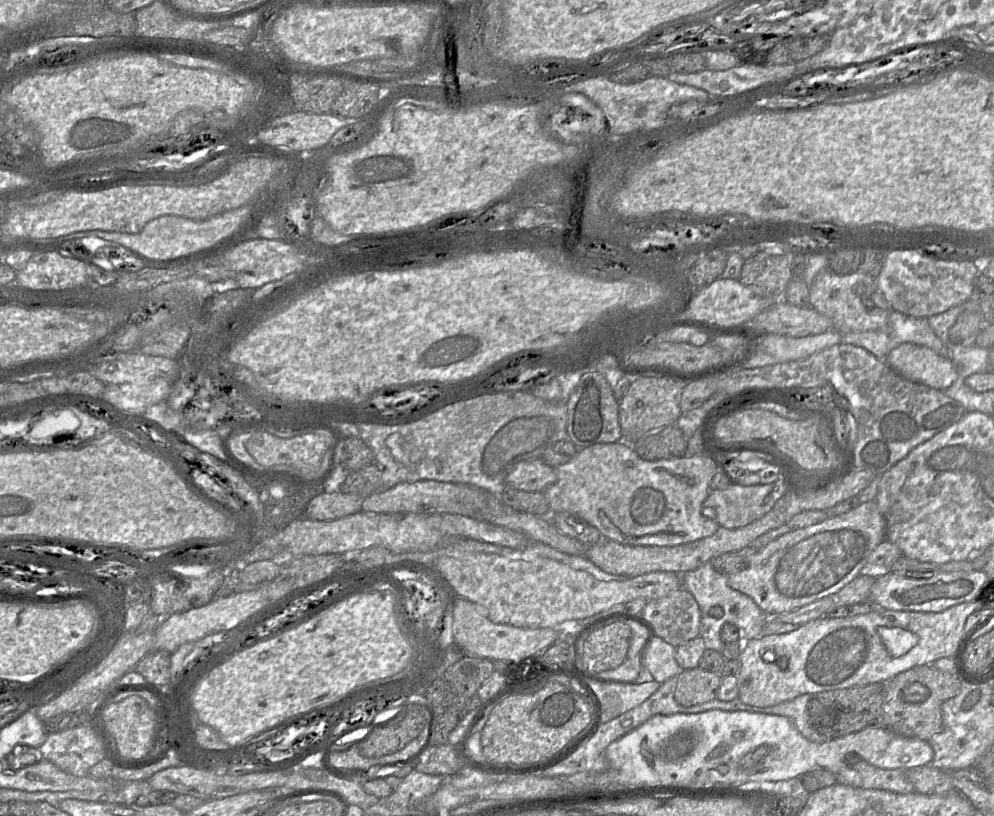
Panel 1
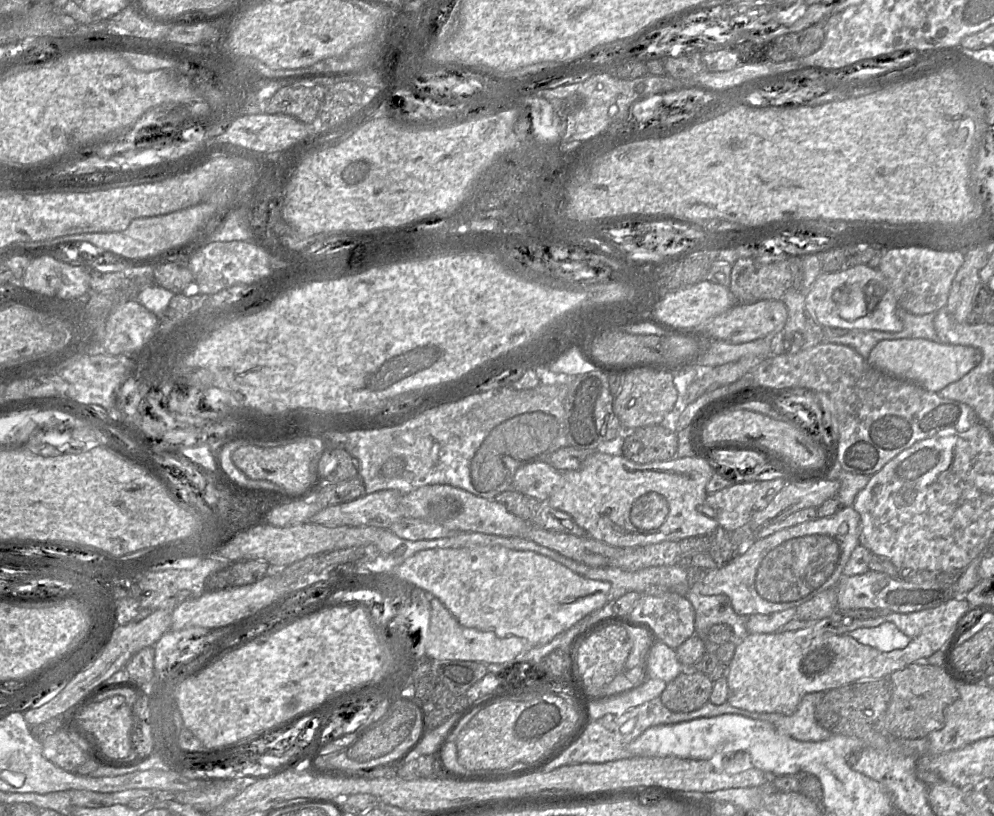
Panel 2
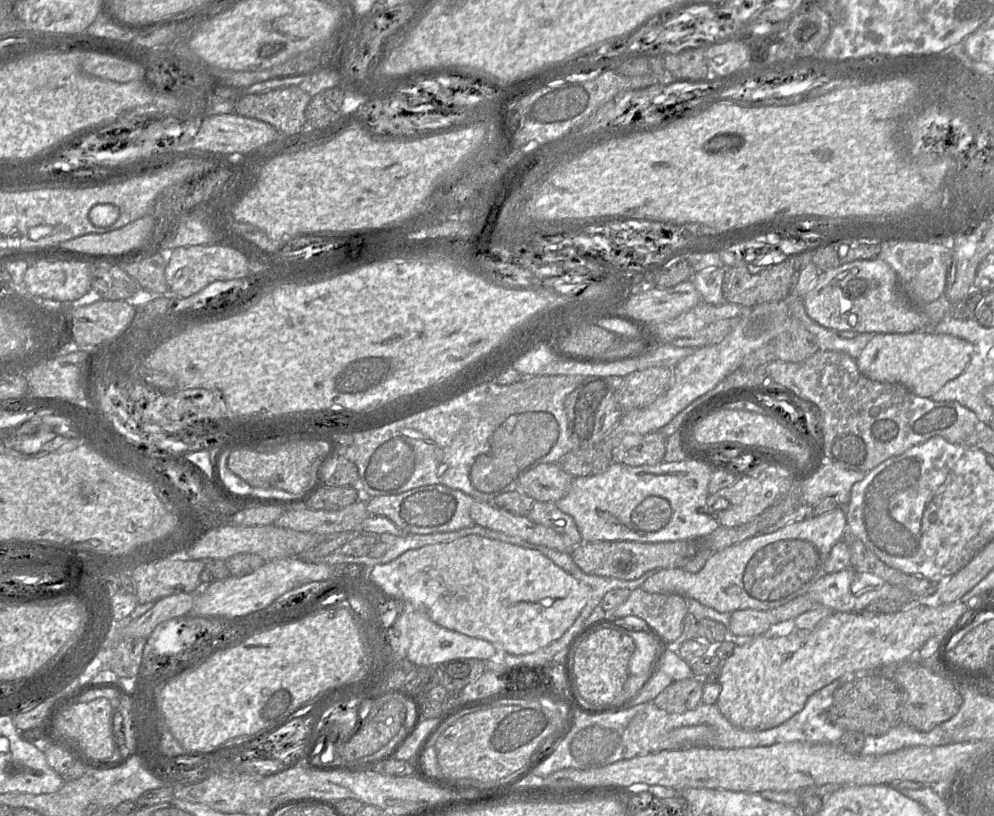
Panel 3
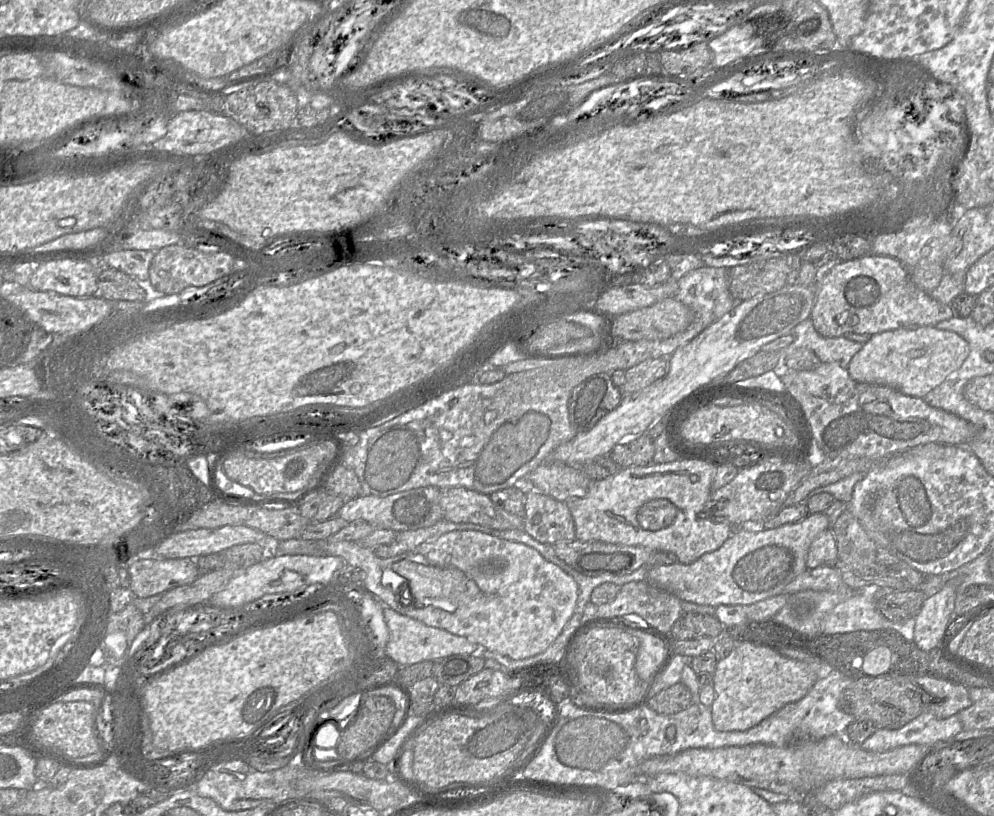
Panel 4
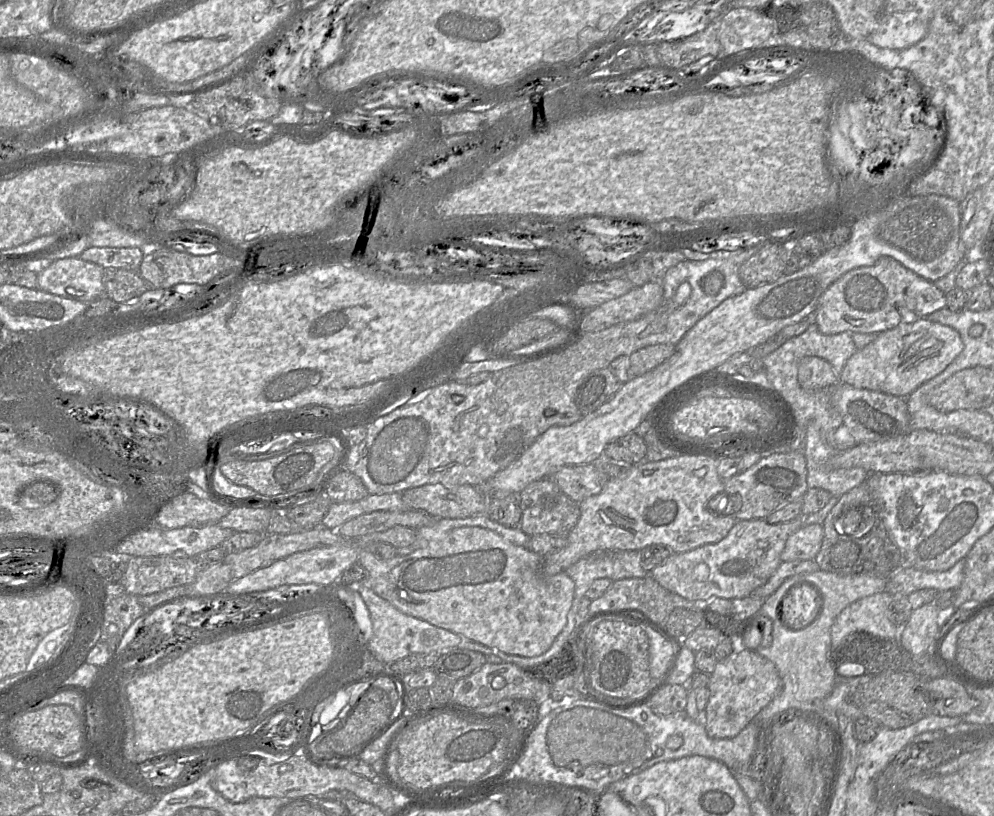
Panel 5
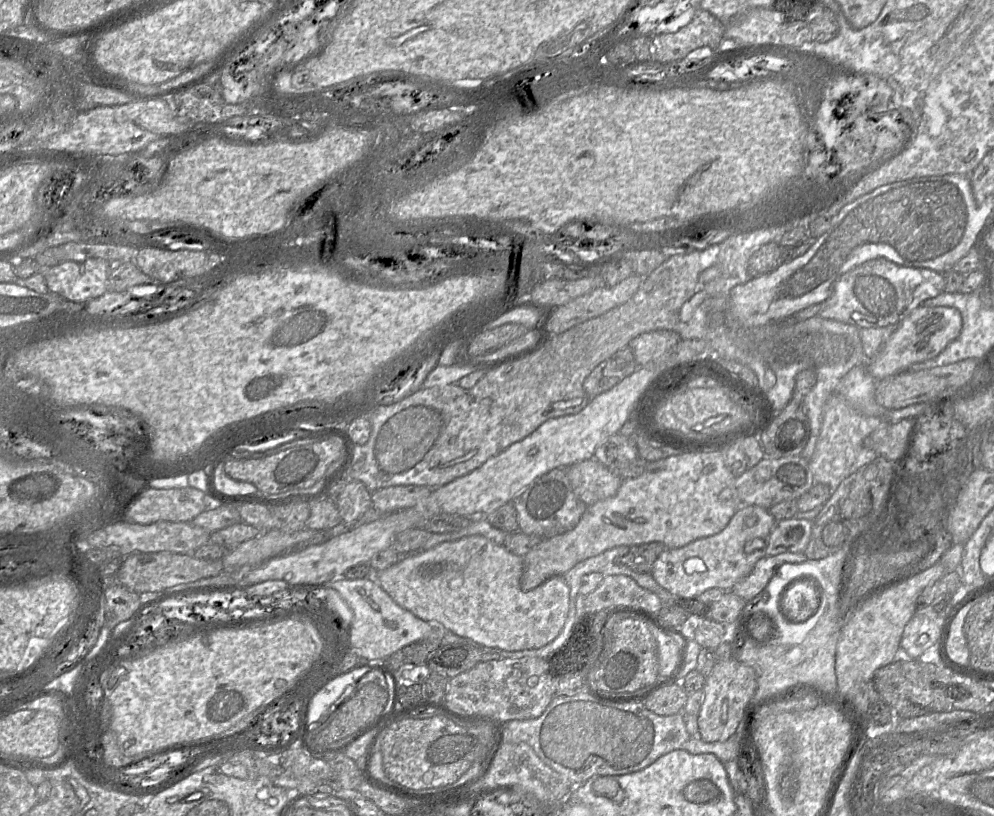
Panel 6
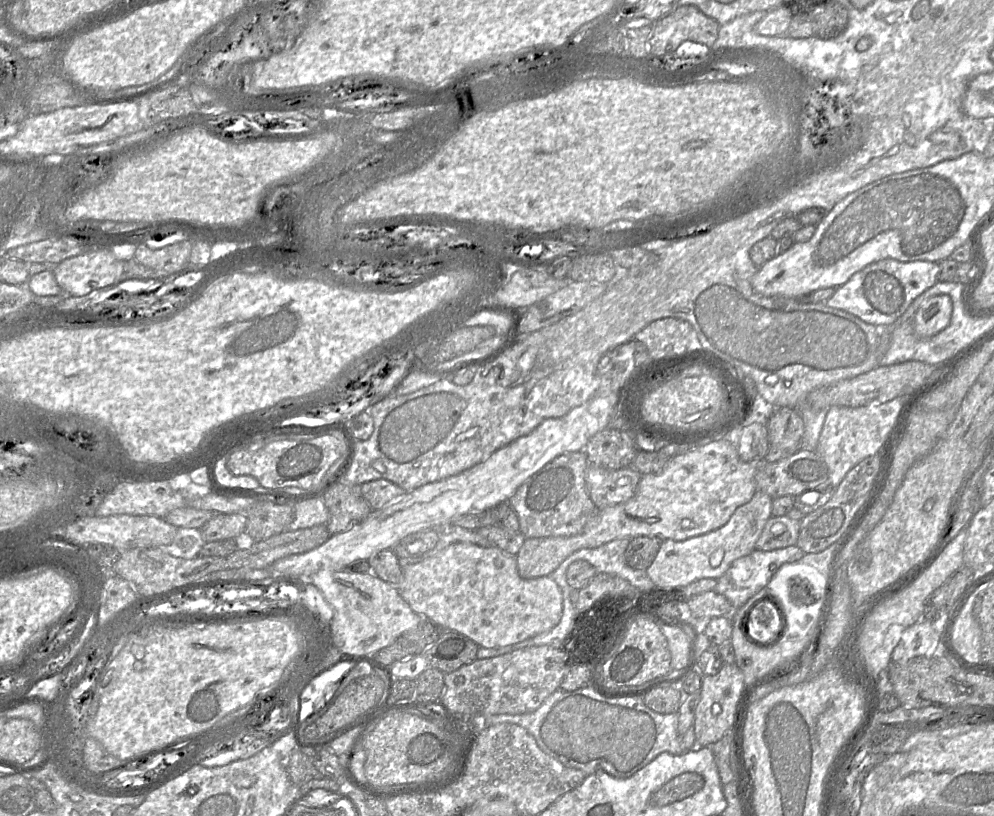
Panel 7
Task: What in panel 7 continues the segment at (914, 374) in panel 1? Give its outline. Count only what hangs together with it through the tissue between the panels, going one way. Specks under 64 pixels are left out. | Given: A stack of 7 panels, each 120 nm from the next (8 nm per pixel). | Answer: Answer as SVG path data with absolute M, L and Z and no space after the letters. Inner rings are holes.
M948 295L926 299L913 317L915 333L923 338L936 335L949 325L952 310L952 300Z

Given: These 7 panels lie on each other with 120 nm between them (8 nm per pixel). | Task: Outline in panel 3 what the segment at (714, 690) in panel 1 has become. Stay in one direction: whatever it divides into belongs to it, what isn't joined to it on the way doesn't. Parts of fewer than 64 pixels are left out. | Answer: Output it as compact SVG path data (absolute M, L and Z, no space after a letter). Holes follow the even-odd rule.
M698 678L673 682L665 688L653 703L668 713L682 714L702 703L703 683Z

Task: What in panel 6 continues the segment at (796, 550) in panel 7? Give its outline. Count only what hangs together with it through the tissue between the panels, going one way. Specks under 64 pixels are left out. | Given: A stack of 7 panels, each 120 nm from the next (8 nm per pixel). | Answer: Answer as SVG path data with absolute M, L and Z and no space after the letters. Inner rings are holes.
M781 553L776 556L765 556L755 564L749 575L734 585L731 591L748 602L766 588L783 564L799 564L806 560L808 559L804 553Z

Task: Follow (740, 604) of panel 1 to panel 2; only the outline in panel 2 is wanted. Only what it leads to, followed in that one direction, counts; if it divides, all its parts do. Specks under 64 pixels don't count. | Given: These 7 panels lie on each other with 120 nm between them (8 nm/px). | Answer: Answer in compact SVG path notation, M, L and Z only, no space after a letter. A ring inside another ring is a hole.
M689 591L686 598L695 611L695 634L706 642L707 652L716 652L719 647L707 641L707 632L715 624L730 625L737 640L748 634L746 629L748 616L736 614L726 595L702 595Z

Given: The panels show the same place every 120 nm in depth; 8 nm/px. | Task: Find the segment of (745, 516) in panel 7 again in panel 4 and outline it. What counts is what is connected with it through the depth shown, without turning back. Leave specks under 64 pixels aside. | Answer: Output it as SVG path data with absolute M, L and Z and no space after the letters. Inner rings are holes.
M810 513L800 522L784 524L770 530L753 531L734 528L731 536L719 549L702 555L691 564L677 562L651 567L646 581L653 586L665 589L681 601L698 605L713 607L750 605L784 593L786 586L807 569L807 554L813 540L820 532L829 528L831 529L830 521L825 513Z

